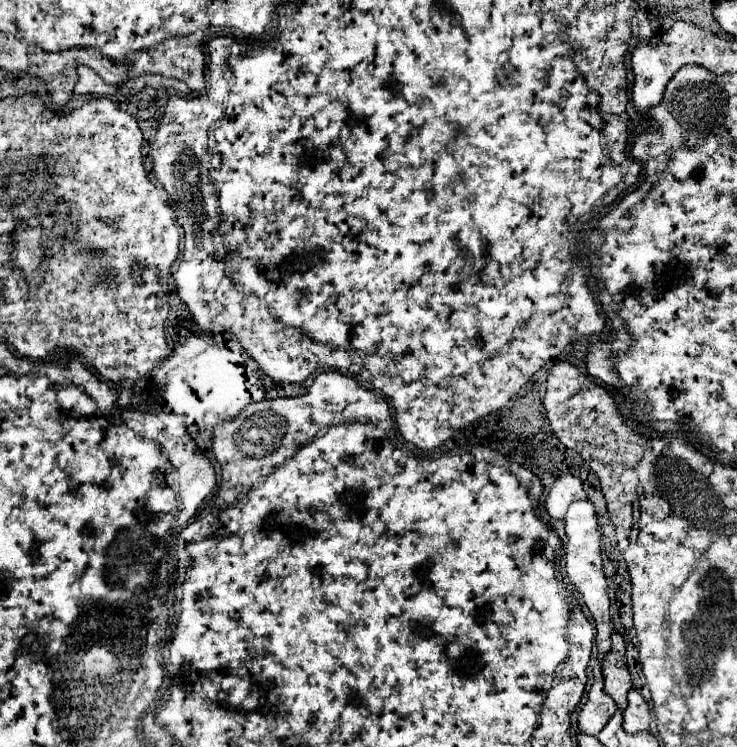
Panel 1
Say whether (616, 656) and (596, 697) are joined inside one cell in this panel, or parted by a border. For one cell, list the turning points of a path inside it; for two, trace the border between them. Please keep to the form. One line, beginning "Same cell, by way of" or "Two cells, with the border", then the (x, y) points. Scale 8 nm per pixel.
Two cells, with the border (601, 662), (605, 692), (607, 692), (607, 694), (611, 696), (611, 698), (614, 700), (614, 703), (618, 706), (618, 709)

